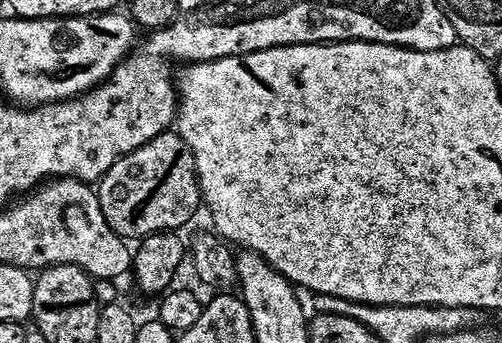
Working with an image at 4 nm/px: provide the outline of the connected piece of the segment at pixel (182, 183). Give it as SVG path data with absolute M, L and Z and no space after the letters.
M177 133L158 135L153 141L141 145L141 149L124 155L115 162L113 169L109 169L109 173L99 180L97 198L108 231L124 241L144 241L152 236L178 232L178 227L185 226L194 217L195 206L198 208L201 203L195 160L191 158L186 143Z

